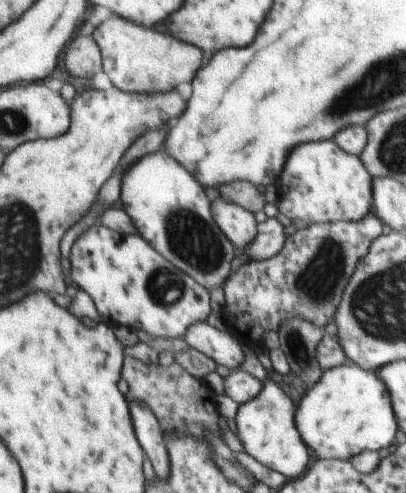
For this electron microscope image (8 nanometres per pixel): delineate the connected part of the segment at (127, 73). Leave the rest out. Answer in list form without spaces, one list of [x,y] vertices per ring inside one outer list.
[[[119,16],[103,21],[93,35],[101,48],[104,72],[110,82],[129,93],[171,92],[179,84],[193,82],[195,74],[203,66],[201,48],[187,44],[169,32],[141,26]]]

